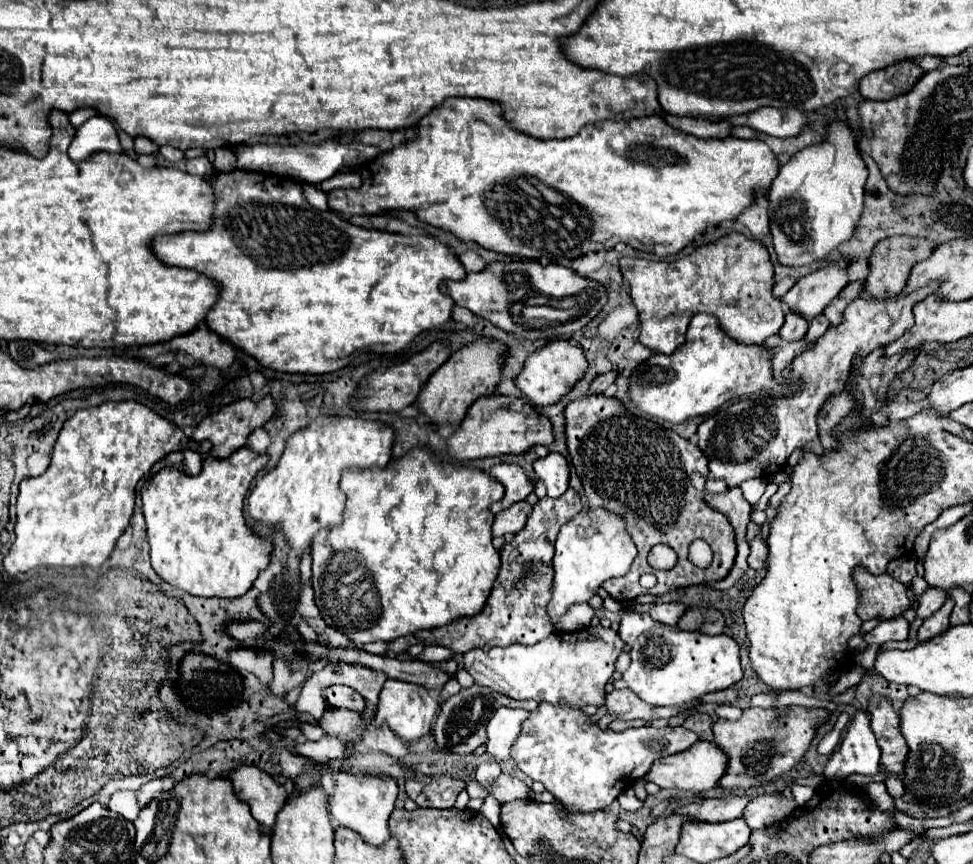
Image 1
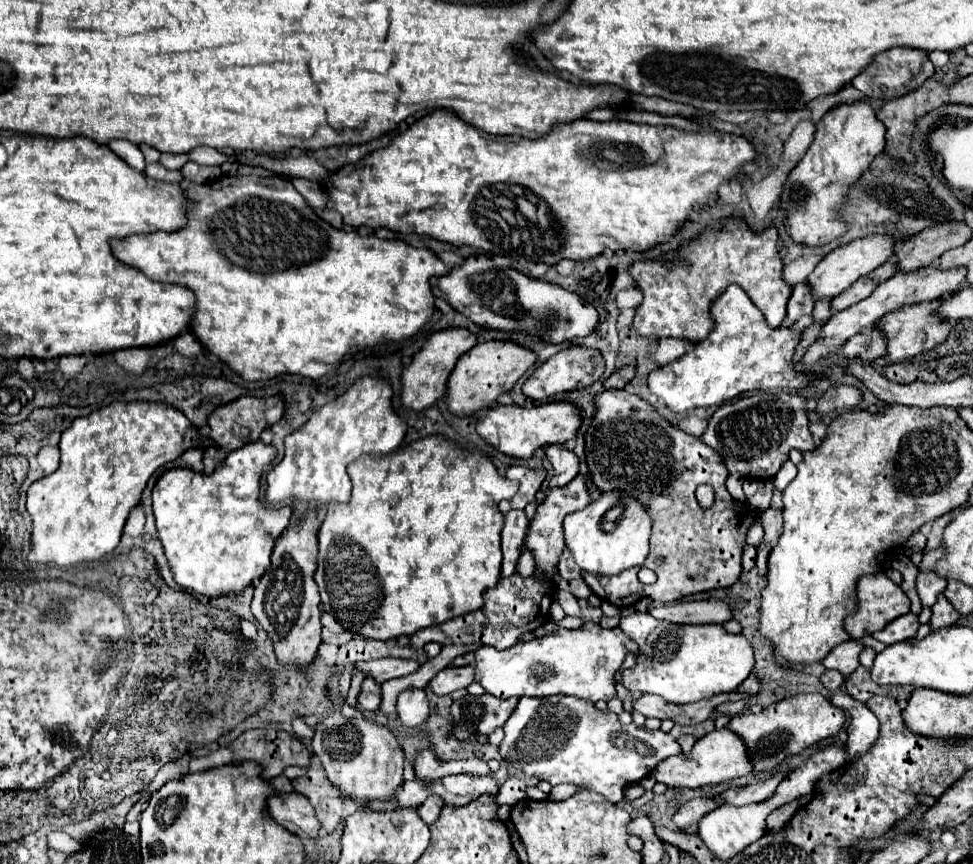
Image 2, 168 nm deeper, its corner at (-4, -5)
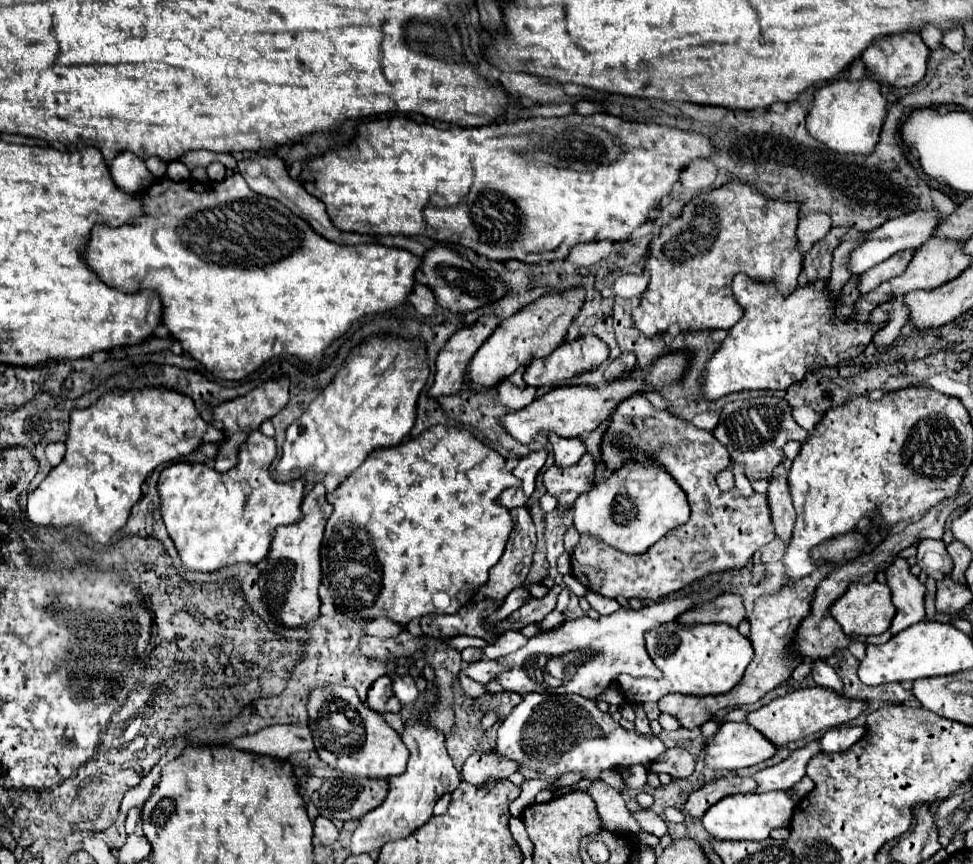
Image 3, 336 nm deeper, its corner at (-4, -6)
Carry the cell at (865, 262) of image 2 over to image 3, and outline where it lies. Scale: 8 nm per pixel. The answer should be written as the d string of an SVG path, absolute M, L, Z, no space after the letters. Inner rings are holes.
M912 211L910 215L890 219L890 223L884 223L882 227L866 233L864 241L850 251L850 263L848 263L850 275L862 275L868 269L872 269L874 265L896 255L898 251L904 251L904 249L916 251L918 247L922 247L930 239L936 225L938 225L938 211Z

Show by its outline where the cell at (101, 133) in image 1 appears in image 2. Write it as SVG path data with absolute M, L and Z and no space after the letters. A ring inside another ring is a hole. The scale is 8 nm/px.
M112 140L108 146L110 146L110 150L114 150L128 166L132 166L132 168L138 170L138 172L144 170L144 166L146 166L144 154L140 152L140 148L138 148L136 144L132 144L132 142L128 142L128 140Z

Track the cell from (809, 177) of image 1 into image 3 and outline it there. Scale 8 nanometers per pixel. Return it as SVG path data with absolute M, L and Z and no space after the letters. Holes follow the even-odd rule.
M842 77L834 83L828 83L814 93L814 107L806 117L806 127L814 139L818 139L826 149L840 153L840 155L862 155L868 157L874 153L874 147L878 145L878 137L884 125L886 117L886 99L882 97L882 91L878 83L870 83L870 79L858 79L850 81L848 77Z

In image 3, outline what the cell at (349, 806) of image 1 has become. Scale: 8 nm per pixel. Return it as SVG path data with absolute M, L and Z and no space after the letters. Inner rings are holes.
M352 687L314 689L308 701L310 729L316 751L332 769L366 779L386 779L402 775L408 763L408 749L400 735L372 709L364 707Z

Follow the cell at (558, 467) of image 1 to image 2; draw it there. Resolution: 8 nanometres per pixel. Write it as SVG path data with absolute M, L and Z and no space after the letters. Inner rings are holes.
M548 446L546 454L554 466L554 476L550 480L550 486L566 486L576 474L580 460L572 450L566 450L564 446Z

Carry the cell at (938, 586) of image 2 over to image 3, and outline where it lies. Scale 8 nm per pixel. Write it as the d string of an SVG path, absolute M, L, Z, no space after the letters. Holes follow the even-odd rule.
M924 539L918 543L916 561L922 573L936 581L944 579L952 571L952 559L946 551L946 545L936 539Z

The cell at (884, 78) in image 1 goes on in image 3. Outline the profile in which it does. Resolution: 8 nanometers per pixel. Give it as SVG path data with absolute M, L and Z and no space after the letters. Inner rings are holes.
M888 35L886 39L878 39L878 43L872 43L862 53L862 61L872 79L890 87L914 87L926 75L928 55L930 55L930 49L926 47L920 35L894 35L894 37Z

